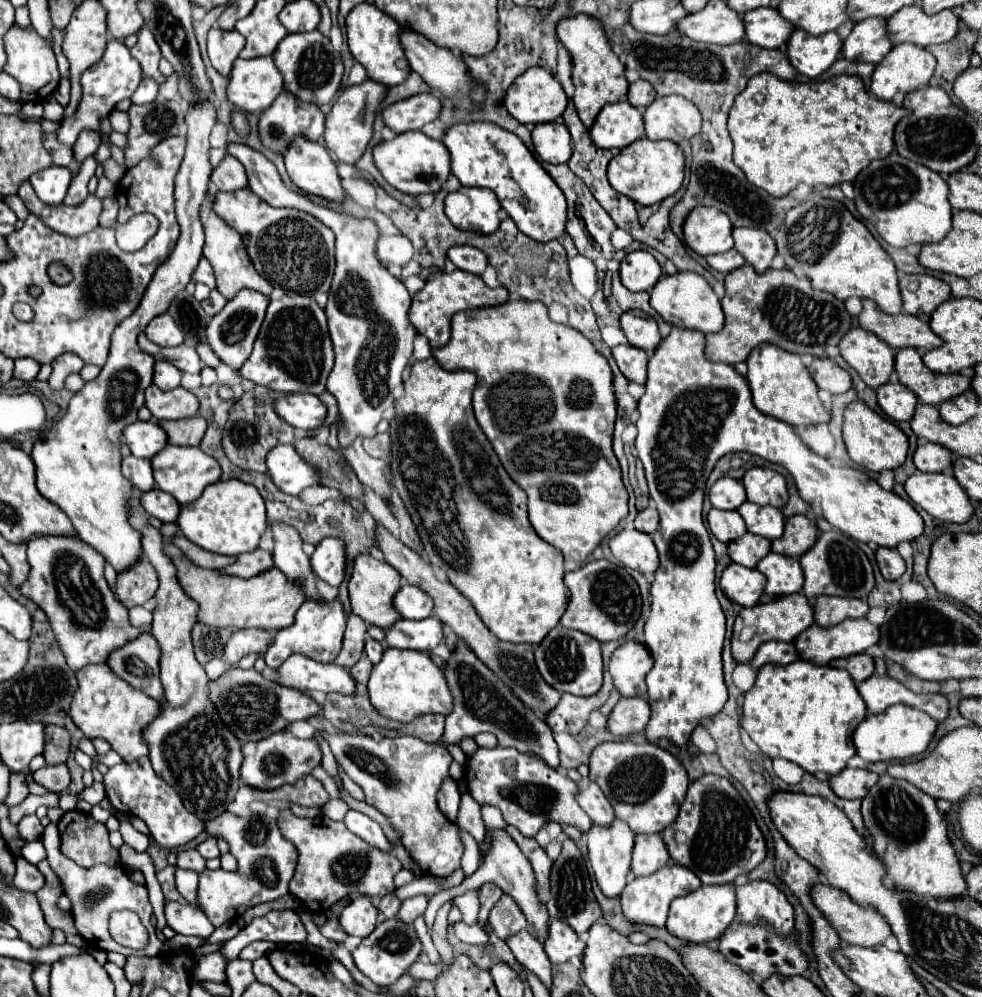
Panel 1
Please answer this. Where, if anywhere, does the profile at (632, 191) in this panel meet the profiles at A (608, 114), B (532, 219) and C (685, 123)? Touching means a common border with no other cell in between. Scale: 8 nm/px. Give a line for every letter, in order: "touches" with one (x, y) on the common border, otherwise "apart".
A: touches (630, 144)
B: apart
C: touches (661, 139)

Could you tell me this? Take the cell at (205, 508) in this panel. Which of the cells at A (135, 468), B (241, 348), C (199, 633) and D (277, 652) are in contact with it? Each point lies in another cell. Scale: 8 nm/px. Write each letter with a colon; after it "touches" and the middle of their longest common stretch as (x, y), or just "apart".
A: apart
B: apart
C: apart
D: apart

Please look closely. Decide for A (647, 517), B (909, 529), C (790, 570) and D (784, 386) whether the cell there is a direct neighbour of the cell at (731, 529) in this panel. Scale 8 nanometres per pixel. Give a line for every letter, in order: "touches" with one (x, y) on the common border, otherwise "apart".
A: apart
B: touches (707, 527)
C: apart
D: apart

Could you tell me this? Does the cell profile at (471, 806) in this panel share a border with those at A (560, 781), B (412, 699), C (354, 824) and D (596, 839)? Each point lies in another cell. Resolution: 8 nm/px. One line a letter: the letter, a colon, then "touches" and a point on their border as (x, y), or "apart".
A: touches (473, 800)
B: apart
C: apart
D: apart

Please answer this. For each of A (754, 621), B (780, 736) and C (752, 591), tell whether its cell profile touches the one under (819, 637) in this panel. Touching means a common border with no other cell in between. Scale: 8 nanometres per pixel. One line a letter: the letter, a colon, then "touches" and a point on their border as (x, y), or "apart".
A: touches (802, 632)
B: touches (814, 662)
C: apart

